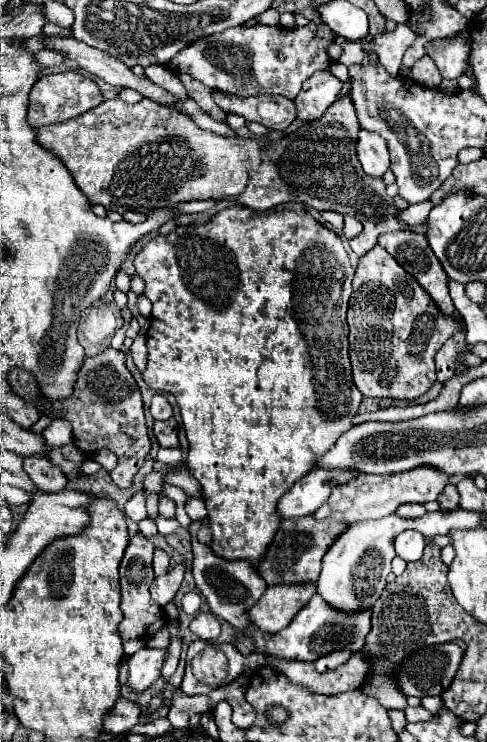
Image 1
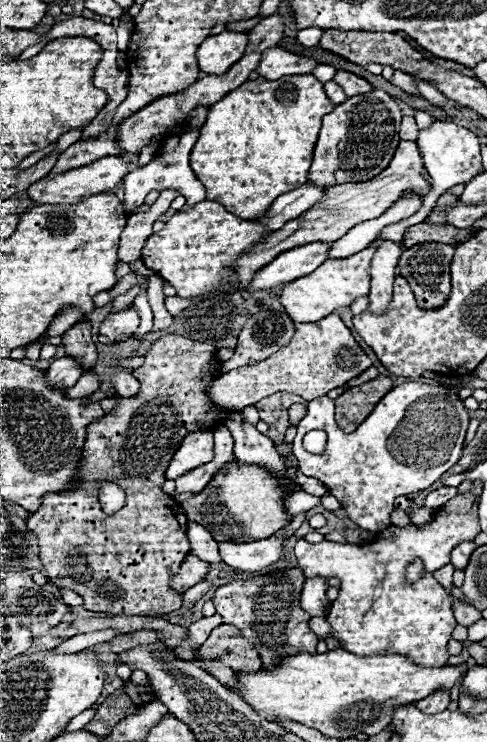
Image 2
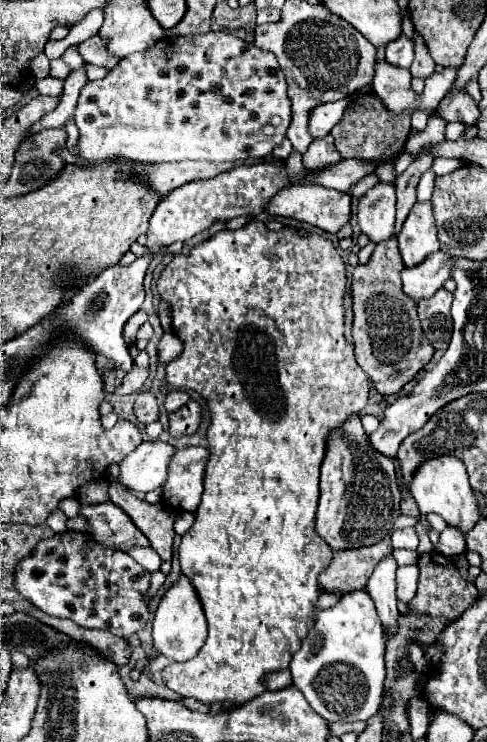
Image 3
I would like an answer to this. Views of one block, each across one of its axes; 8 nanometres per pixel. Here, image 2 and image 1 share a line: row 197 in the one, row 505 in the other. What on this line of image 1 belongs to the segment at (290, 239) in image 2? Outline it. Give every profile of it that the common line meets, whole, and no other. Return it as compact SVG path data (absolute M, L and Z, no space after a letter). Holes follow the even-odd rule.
M416 466L412 470L400 472L400 474L362 474L358 480L334 488L332 496L328 498L322 508L314 512L314 518L334 518L334 520L344 520L344 522L362 522L362 520L380 520L384 516L390 516L396 512L400 504L426 504L430 500L438 500L440 492L444 486L450 482L450 474L434 468L434 466Z

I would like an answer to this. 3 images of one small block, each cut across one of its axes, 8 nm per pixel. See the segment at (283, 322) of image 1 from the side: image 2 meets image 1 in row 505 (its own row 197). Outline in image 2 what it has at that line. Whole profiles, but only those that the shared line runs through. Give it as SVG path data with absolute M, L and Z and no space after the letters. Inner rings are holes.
M312 74L278 78L274 82L260 76L258 80L248 80L228 92L220 102L210 106L208 118L200 128L200 138L190 154L190 166L198 180L206 186L206 200L222 204L242 220L254 220L260 214L266 214L270 202L274 202L278 194L286 194L286 190L294 190L294 186L308 182L320 120L332 110L334 102L326 98L322 82L318 82Z

